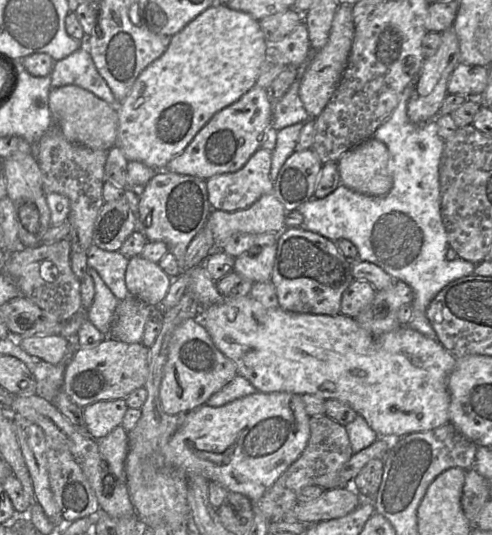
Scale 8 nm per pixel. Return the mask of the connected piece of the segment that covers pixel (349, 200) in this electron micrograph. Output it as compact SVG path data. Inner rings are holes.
M412 84L407 86L399 100L398 104L393 110L392 114L387 118L387 120L381 124L377 130L374 132L373 137L381 142L383 142L389 153L389 161L388 161L388 171L392 177L392 187L390 191L384 195L384 196L368 196L364 195L358 192L355 192L343 184L339 184L339 186L329 195L327 195L324 198L311 198L310 200L306 201L305 203L301 204L297 210L302 213L304 216L304 222L302 224L302 228L313 231L315 233L318 233L334 242L338 241L339 239L346 239L352 242L358 251L358 257L357 259L369 263L373 263L383 269L388 275L390 275L394 280L402 281L408 284L412 291L413 291L413 300L411 302L412 306L412 317L407 325L409 325L412 329L418 331L419 333L433 339L437 340L436 333L434 329L432 328L427 316L426 316L426 309L430 302L433 300L433 298L450 282L457 280L459 278L473 275L474 267L476 264L473 264L470 261L466 261L464 259L461 259L459 257L448 260L446 258L446 252L449 249L449 243L446 231L444 229L442 218L441 218L441 195L440 195L440 185L439 185L439 163L441 160L442 152L444 149L445 141L438 135L438 127L435 119L432 119L424 124L414 124L412 123L407 115L407 104L408 100L412 93Z

